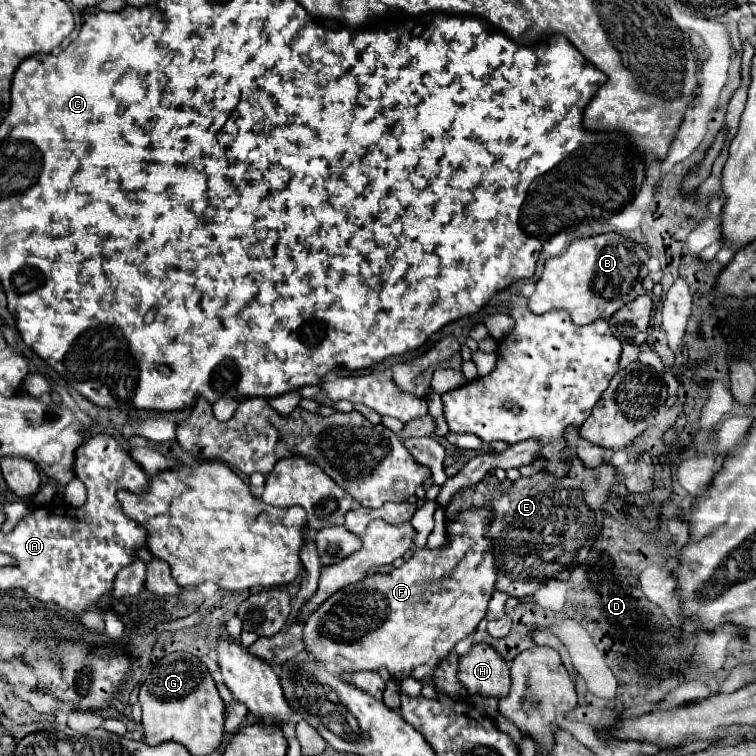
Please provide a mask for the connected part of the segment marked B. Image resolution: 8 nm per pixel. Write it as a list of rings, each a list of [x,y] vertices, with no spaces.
[[[619,234],[577,238],[565,254],[545,262],[545,272],[539,278],[527,306],[533,314],[565,310],[577,326],[591,324],[597,318],[611,318],[619,308],[645,292],[639,284],[645,260],[647,252]]]

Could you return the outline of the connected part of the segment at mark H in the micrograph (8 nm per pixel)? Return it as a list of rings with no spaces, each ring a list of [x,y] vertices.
[[[487,644],[473,646],[459,658],[459,682],[469,694],[505,698],[509,692],[509,668],[505,660]]]

